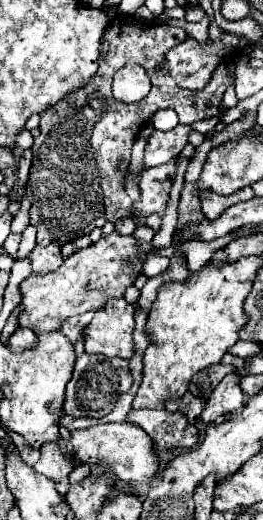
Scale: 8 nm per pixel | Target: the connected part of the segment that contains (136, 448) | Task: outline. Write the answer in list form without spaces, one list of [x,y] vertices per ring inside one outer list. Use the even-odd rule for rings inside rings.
[[[99,423],[83,431],[73,431],[71,443],[75,447],[75,457],[81,463],[89,463],[89,465],[99,463],[105,469],[113,471],[117,479],[127,483],[147,483],[159,471],[159,463],[157,463],[159,457],[155,453],[155,447],[151,445],[151,439],[145,435],[141,427],[133,423]]]

